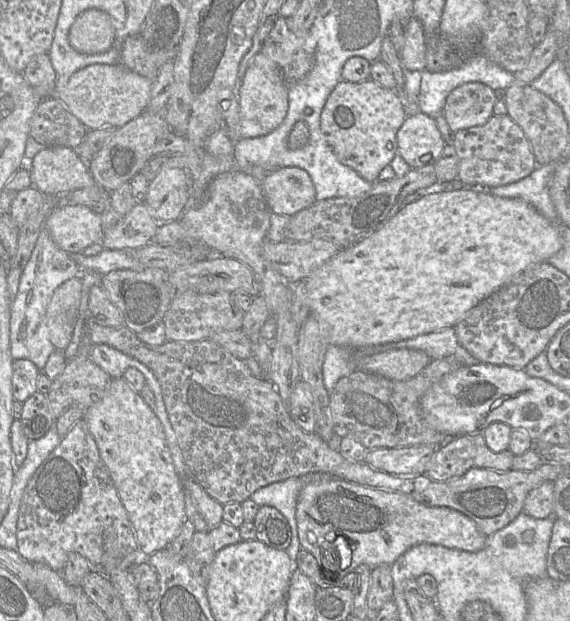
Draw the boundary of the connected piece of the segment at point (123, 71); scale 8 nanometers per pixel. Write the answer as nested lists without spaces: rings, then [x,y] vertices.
[[[120,63],[91,64],[73,73],[63,87],[58,87],[55,84],[50,96],[59,99],[88,130],[95,130],[104,126],[119,128],[147,109],[151,95],[151,83],[150,79]]]

